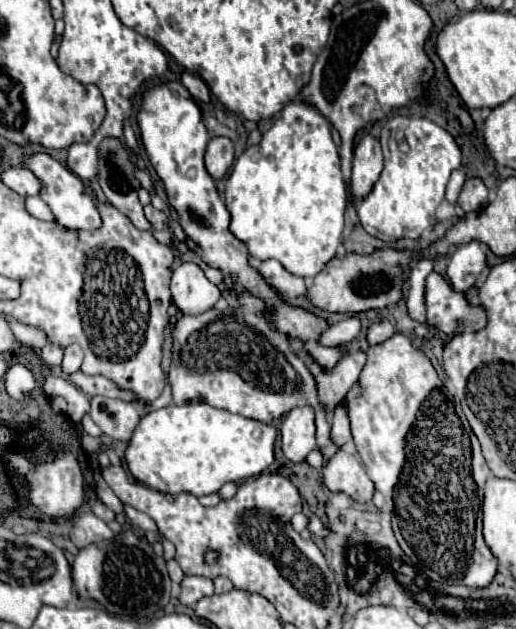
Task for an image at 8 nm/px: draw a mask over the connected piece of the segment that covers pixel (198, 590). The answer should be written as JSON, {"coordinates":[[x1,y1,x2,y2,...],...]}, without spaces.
{"coordinates":[[184,577,182,581,182,593,180,593,180,603,194,607,202,597,212,595,214,585,206,577]]}

